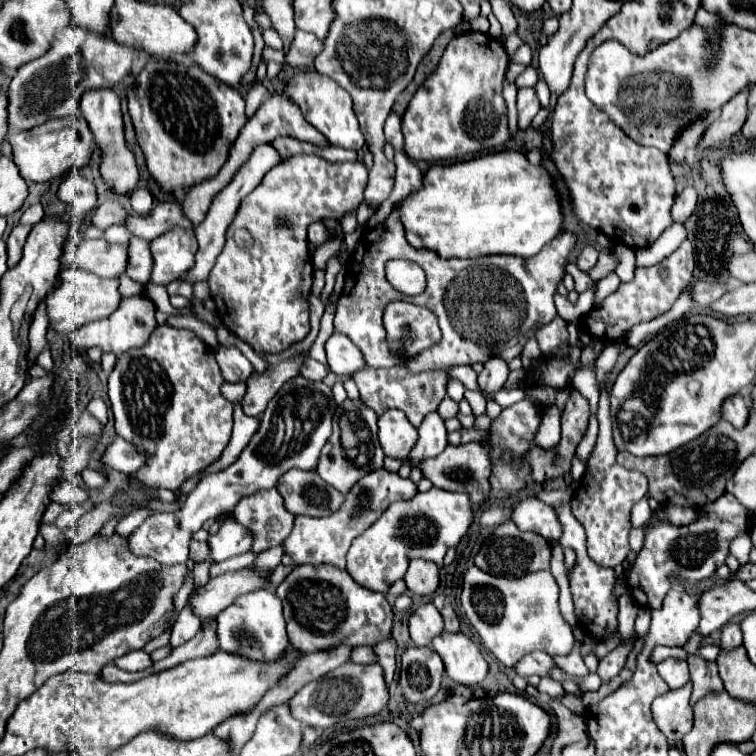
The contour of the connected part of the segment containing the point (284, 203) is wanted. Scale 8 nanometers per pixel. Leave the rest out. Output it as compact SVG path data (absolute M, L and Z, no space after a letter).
M297 154L277 164L269 174L265 174L265 180L261 180L261 184L245 196L245 200L241 200L237 214L227 228L225 248L217 256L207 282L221 322L241 340L251 344L259 356L279 354L309 334L307 298L311 294L315 268L311 262L307 228L319 220L341 222L345 214L357 212L363 202L365 186L367 168L363 162L329 162L321 156Z

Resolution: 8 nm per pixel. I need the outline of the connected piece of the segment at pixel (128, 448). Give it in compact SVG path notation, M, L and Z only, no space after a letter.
M115 438L107 450L101 456L101 464L107 470L117 470L123 474L131 474L139 470L145 464L145 456L135 450L133 444L129 444L123 438Z

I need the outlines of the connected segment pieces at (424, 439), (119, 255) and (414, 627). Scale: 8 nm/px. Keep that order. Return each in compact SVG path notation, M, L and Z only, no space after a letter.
M431 412L425 416L423 424L419 426L419 440L415 448L411 450L409 458L411 460L423 460L423 458L433 458L441 454L447 446L447 430L445 422L437 412Z
M83 240L77 246L65 244L59 258L61 266L75 266L101 278L117 278L127 266L127 246L107 244L105 240Z
M431 602L419 606L409 616L409 632L417 646L429 646L431 640L443 632L443 618L439 610Z

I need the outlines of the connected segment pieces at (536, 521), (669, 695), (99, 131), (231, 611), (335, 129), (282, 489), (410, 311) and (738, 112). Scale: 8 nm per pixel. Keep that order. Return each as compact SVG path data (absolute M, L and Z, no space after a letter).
M523 498L513 506L511 520L517 524L521 530L531 530L541 536L545 536L549 542L557 542L561 536L561 524L557 520L555 510L537 500L537 498Z
M691 684L669 690L653 700L653 718L669 740L681 740L693 728L693 706L689 706Z
M99 88L85 92L81 100L81 112L93 132L95 144L101 148L101 164L99 172L105 182L113 184L115 194L131 194L139 182L139 168L135 162L135 154L125 146L125 130L123 130L123 114L121 100L113 88Z
M265 588L239 596L229 608L225 608L225 612L217 616L217 640L219 650L233 652L235 656L241 656L245 660L257 662L281 660L281 656L285 656L289 648L281 600Z
M307 70L303 74L295 74L293 78L289 78L285 82L283 94L301 108L305 120L311 126L315 126L333 146L341 146L341 148L355 150L355 152L363 148L365 138L359 130L359 124L357 124L357 118L353 112L353 102L349 98L349 94L341 86L335 84L335 80L321 76L315 70Z
M293 468L281 476L277 490L285 500L285 508L293 514L319 518L339 510L343 504L343 494L331 484L325 484L317 472L301 472Z
M409 302L387 304L383 324L389 338L389 348L397 356L415 356L441 340L437 316L423 306Z
M749 88L745 90L745 92L739 92L733 100L729 100L727 104L725 104L725 108L721 110L721 114L719 114L719 118L717 120L713 120L711 124L709 124L709 128L705 130L705 136L703 136L703 140L701 140L701 144L697 144L697 148L713 148L713 146L717 146L717 144L723 144L723 142L727 142L727 140L731 140L739 130L741 130L741 126L745 124L745 116L747 116L747 92L749 92Z

